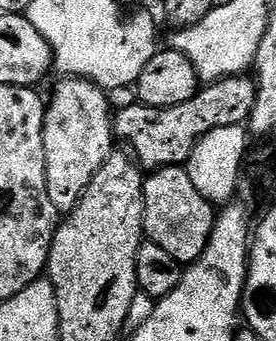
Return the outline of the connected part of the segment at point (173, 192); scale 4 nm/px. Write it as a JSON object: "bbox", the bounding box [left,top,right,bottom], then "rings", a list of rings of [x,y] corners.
{"bbox":[144,166,218,268],"rings":[[[184,166],[153,170],[144,179],[144,236],[187,268],[206,252],[218,210],[194,188]]]}

